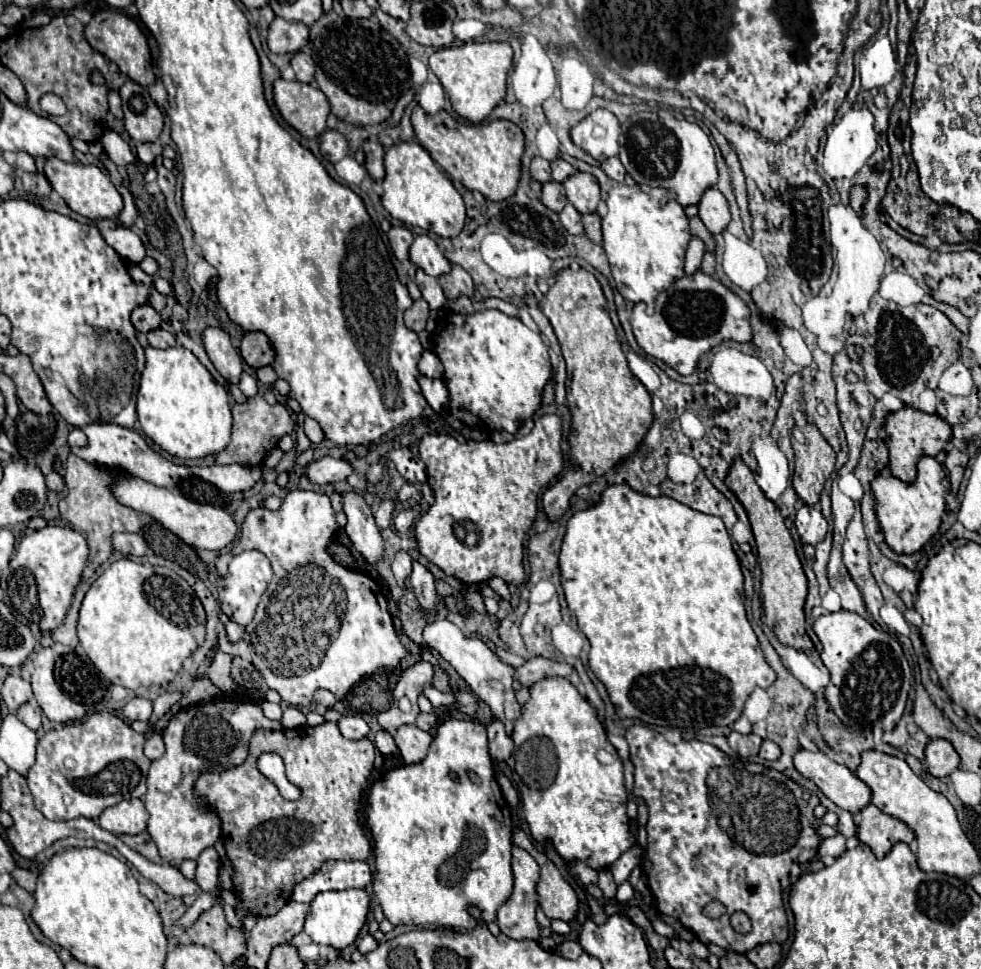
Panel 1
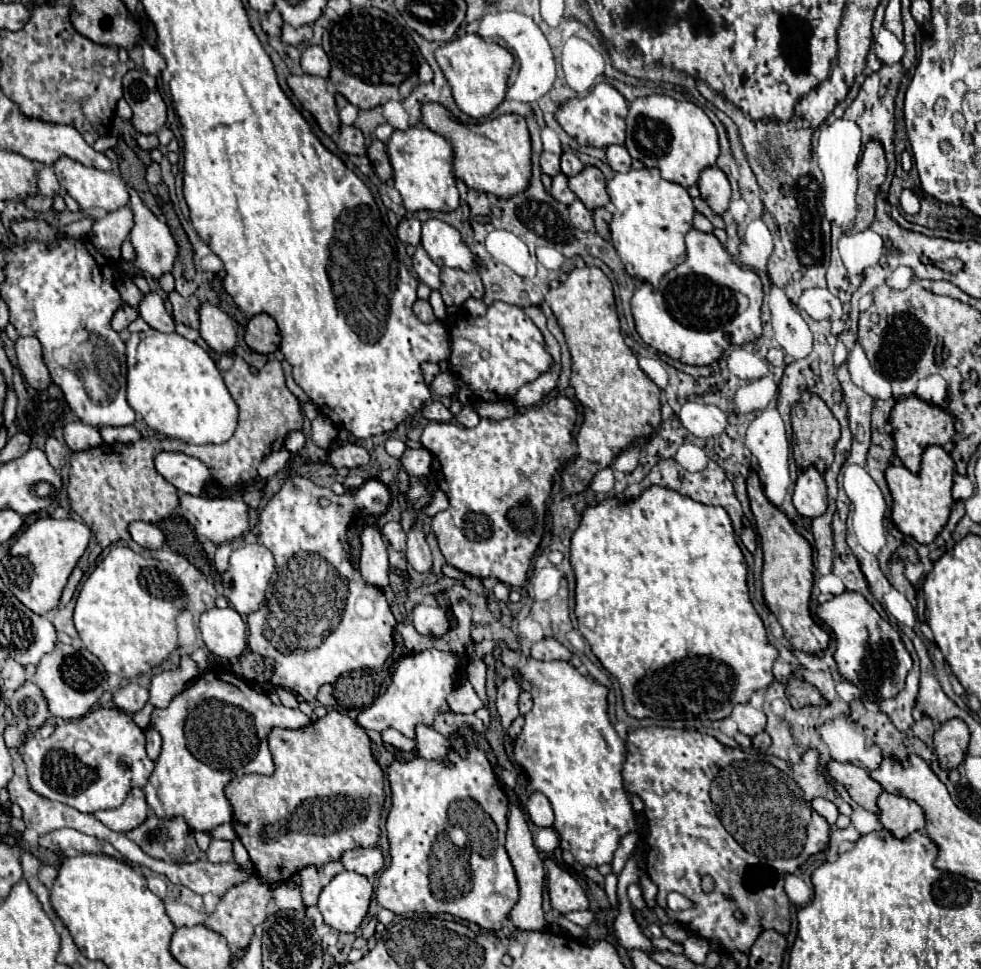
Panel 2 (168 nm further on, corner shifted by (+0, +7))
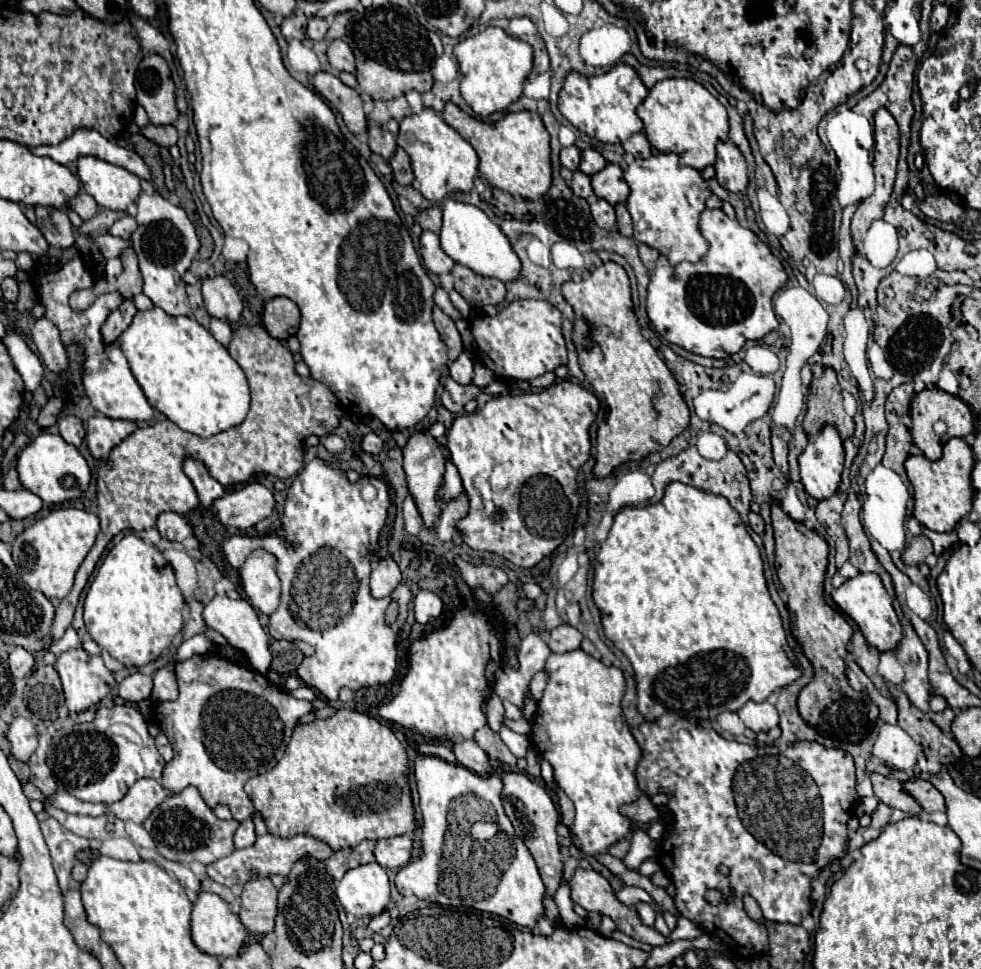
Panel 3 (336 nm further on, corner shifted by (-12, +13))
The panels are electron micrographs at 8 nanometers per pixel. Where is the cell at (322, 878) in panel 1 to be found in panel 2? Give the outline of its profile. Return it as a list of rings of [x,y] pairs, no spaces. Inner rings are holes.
[[[357,847],[357,849],[345,851],[341,861],[343,861],[347,871],[355,871],[355,873],[365,875],[365,877],[373,877],[385,865],[385,859],[383,859],[383,853],[379,847],[373,847],[373,849]]]

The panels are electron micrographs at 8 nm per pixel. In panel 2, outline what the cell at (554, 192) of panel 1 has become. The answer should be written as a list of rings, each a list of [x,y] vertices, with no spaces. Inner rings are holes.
[[[559,173],[559,175],[553,177],[551,195],[553,195],[557,201],[561,201],[563,205],[571,205],[571,203],[573,203],[575,195],[573,195],[573,191],[567,187],[567,177],[565,177],[563,173]]]

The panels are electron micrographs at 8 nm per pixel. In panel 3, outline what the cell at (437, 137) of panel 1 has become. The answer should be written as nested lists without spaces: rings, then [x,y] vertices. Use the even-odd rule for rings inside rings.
[[[447,103],[443,109],[443,119],[451,125],[463,139],[467,139],[479,155],[479,175],[491,185],[511,195],[521,195],[525,199],[539,199],[551,187],[551,159],[549,159],[549,133],[537,113],[517,111],[509,113],[497,123],[483,123],[465,115],[457,105]]]

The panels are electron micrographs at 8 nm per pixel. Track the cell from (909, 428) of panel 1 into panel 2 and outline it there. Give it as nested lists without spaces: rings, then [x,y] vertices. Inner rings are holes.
[[[907,397],[897,401],[891,413],[891,425],[893,425],[893,439],[895,439],[895,455],[903,461],[903,465],[911,473],[919,471],[921,455],[929,445],[945,445],[955,435],[953,417],[947,415],[947,411],[943,411],[941,407],[929,405],[919,397]]]

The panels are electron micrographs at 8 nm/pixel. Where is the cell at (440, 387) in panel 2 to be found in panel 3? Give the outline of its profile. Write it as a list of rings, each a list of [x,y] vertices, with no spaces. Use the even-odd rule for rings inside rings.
[[[463,351],[459,355],[459,359],[449,365],[449,373],[451,373],[451,377],[457,383],[469,385],[471,383],[471,377],[473,377],[473,359],[471,359],[471,355],[467,351]]]

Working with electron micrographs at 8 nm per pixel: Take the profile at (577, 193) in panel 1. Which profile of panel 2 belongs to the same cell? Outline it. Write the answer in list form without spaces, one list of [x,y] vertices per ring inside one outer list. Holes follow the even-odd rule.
[[[585,167],[579,175],[569,177],[569,189],[583,201],[587,209],[597,209],[609,205],[607,189],[603,187],[605,177],[597,167]]]

